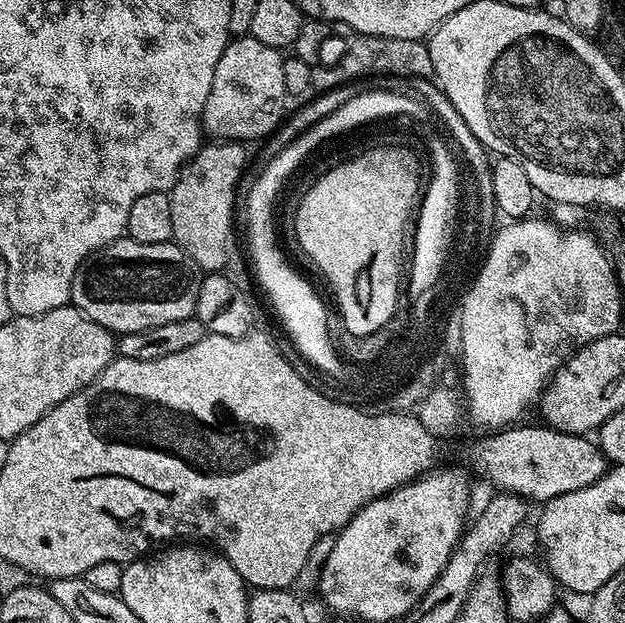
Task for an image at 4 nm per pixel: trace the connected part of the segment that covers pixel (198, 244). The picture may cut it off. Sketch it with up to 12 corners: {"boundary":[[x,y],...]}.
{"boundary":[[241,142],[206,143],[169,192],[173,240],[205,274],[234,251]]}

